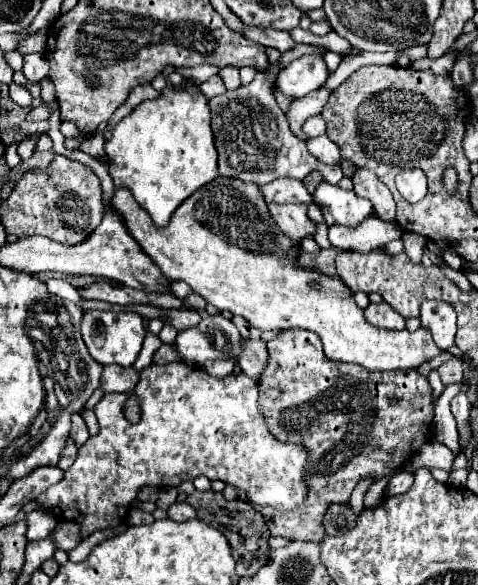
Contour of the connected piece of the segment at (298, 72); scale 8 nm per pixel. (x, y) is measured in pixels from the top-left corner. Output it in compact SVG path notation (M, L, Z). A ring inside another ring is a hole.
M302 56L288 64L276 78L276 92L290 96L292 100L304 98L306 94L318 90L328 78L328 68L322 56Z

